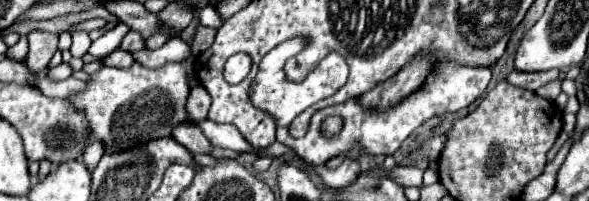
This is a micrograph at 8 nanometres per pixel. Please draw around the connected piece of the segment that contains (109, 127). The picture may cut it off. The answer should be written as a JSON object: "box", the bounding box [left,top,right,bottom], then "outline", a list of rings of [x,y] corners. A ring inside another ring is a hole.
{"box":[68,55,296,157],"outline":[[[190,55],[184,61],[178,63],[166,63],[158,69],[148,69],[140,65],[138,61],[132,63],[128,69],[118,67],[106,67],[102,65],[100,71],[90,75],[86,81],[86,87],[74,95],[68,97],[68,103],[86,115],[88,121],[88,141],[100,141],[106,151],[118,153],[126,151],[134,145],[148,143],[152,139],[160,137],[172,137],[172,131],[180,123],[194,123],[202,129],[202,133],[208,137],[208,141],[222,149],[232,149],[236,153],[252,151],[262,157],[282,157],[282,155],[296,155],[290,147],[286,149],[282,143],[272,143],[266,149],[252,149],[246,139],[236,131],[232,125],[220,125],[210,119],[204,121],[192,121],[186,111],[186,97],[190,93],[188,87],[188,75],[194,71],[196,57]]]}

